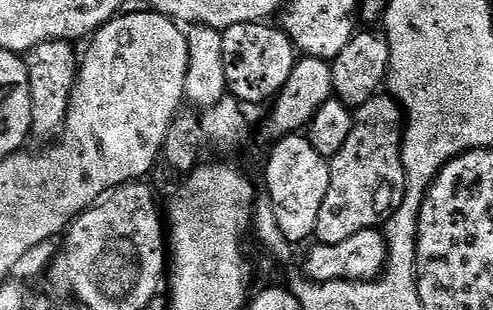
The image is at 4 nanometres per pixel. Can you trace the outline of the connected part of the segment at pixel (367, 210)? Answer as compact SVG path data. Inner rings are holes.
M348 131L337 155L330 159L327 196L320 205L314 237L320 245L334 246L361 231L382 225L394 211L398 200L404 197L405 170L397 166L361 166L361 154L367 154L369 140ZM353 158L353 162L349 162Z

